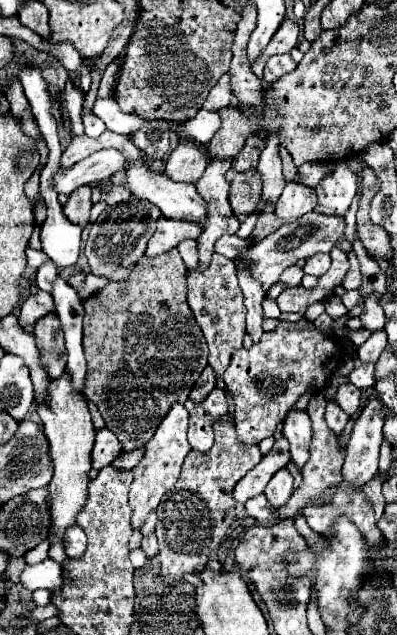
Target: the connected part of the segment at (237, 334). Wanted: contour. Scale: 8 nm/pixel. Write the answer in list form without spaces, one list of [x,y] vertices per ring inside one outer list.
[[[213,254],[207,270],[195,268],[195,270],[189,270],[185,276],[187,302],[207,340],[209,364],[217,376],[221,376],[225,372],[231,352],[243,344],[243,334],[245,334],[245,304],[243,304],[245,298],[239,288],[235,272],[237,272],[237,268],[235,268],[233,260],[229,260],[221,254]]]

